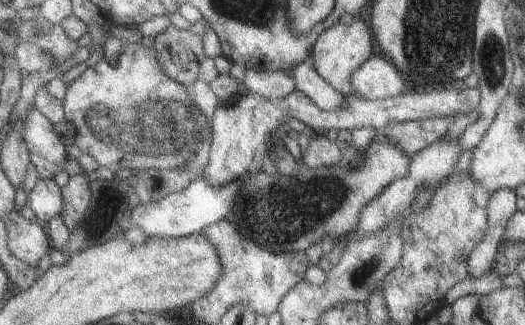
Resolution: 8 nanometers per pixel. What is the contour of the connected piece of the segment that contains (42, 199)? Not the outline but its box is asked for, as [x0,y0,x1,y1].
[27,179,65,226]

